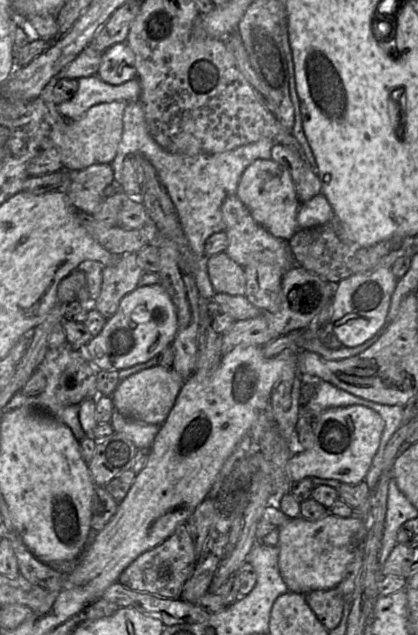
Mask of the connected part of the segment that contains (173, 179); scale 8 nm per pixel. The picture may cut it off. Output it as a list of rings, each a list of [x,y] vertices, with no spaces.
[[[98,76],[78,79],[75,95],[68,101],[57,105],[58,113],[68,121],[82,117],[92,106],[101,103],[121,101],[125,104],[123,132],[113,161],[110,163],[114,180],[122,185],[123,161],[129,154],[142,155],[155,168],[157,176],[170,196],[182,225],[184,234],[196,257],[196,284],[203,300],[210,300],[216,293],[210,282],[204,247],[206,240],[221,231],[225,232],[222,216],[224,200],[236,195],[239,181],[246,168],[257,159],[271,159],[271,151],[276,144],[269,138],[240,146],[230,151],[217,154],[199,154],[186,156],[164,150],[149,134],[145,113],[140,102],[141,86],[137,78],[119,85],[111,85]]]

